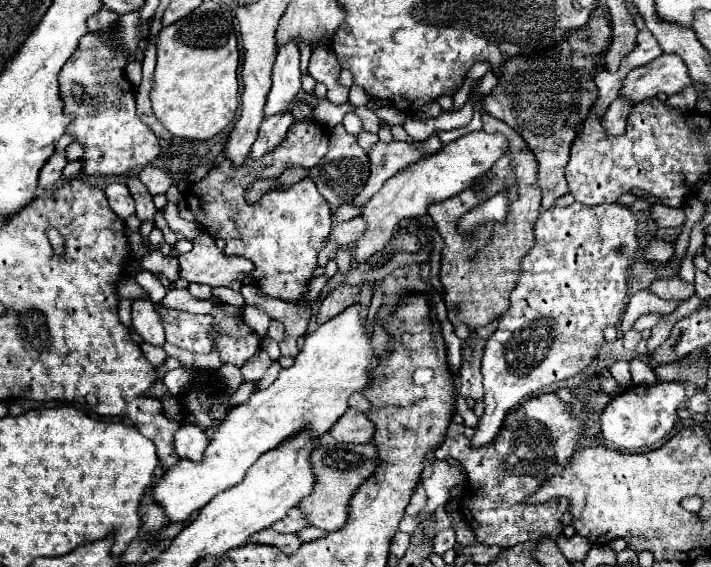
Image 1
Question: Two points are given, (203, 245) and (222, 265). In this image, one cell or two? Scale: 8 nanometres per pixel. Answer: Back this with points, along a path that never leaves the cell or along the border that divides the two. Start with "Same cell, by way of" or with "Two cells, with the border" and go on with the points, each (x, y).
Same cell, by way of (212, 257)

